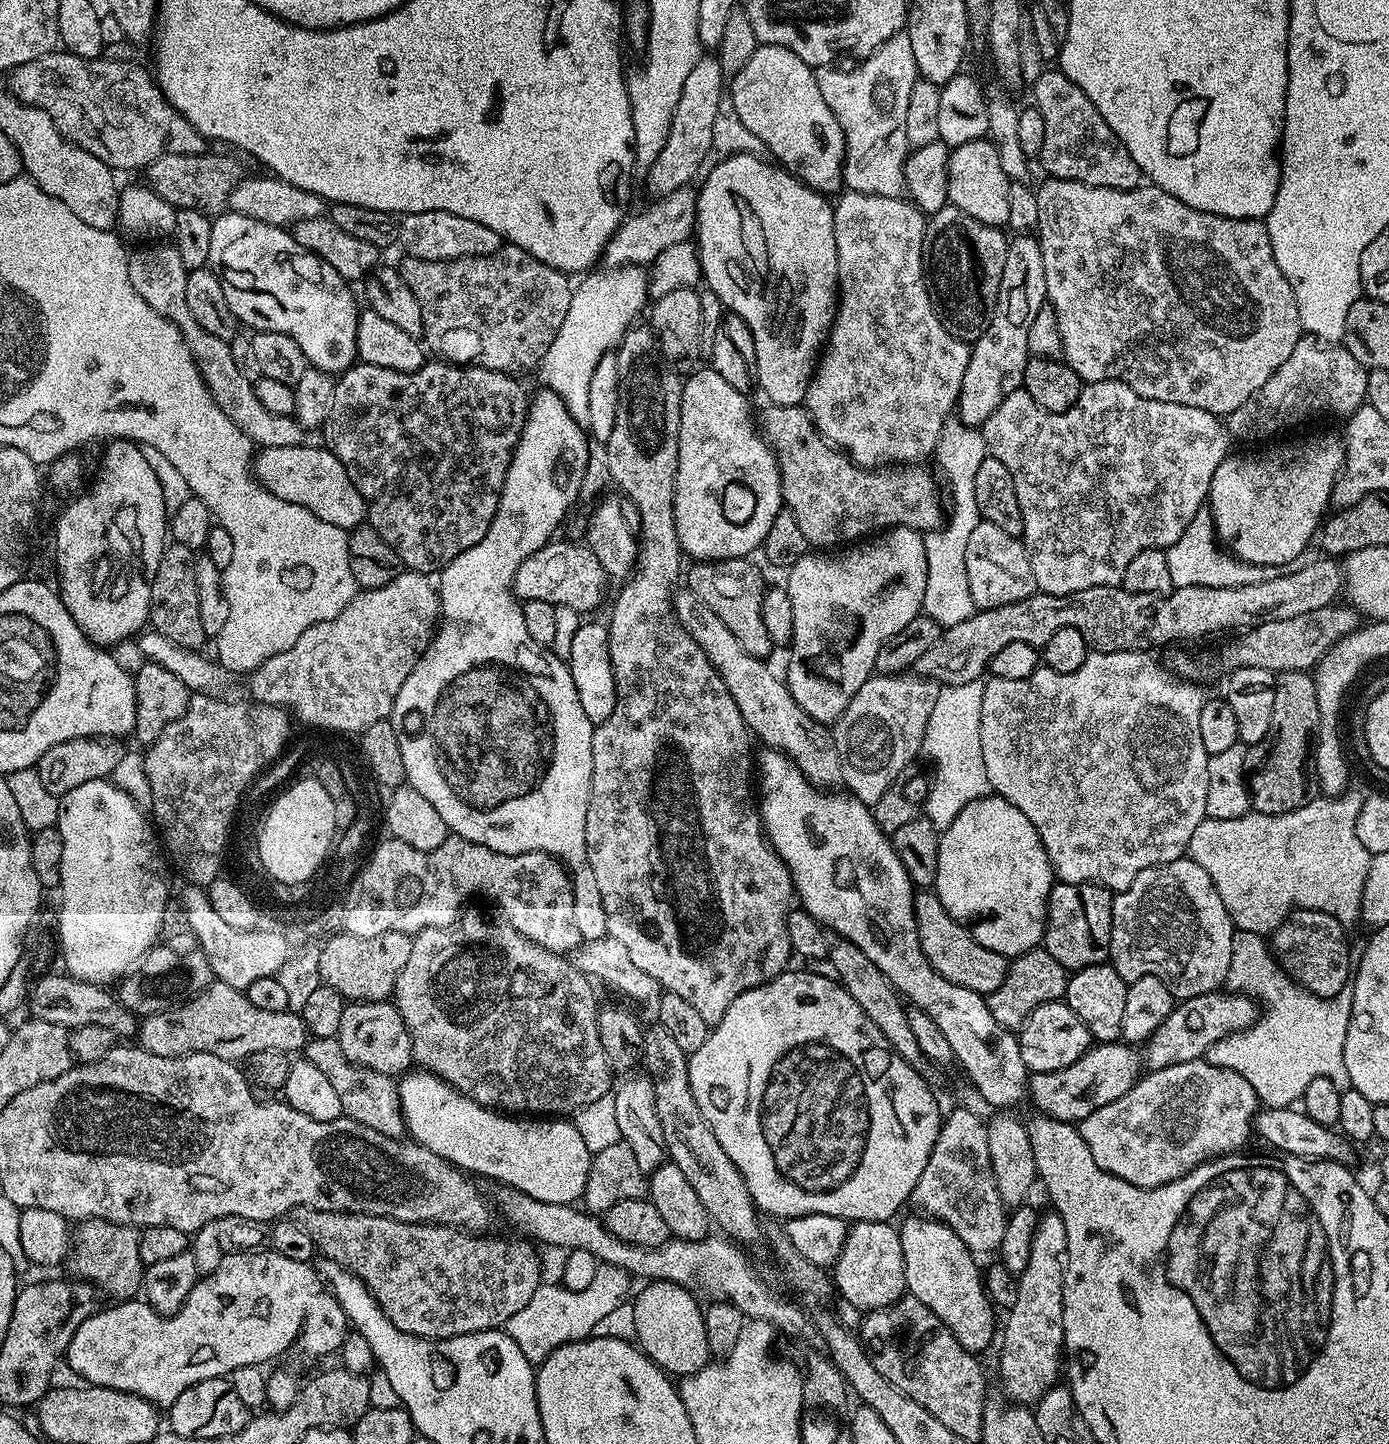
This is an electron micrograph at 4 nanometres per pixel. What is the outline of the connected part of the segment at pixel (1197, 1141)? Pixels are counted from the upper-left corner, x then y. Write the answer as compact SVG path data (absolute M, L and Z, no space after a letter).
M1201 1058L1141 1075L1122 1098L1094 1110L1090 1118L1079 1121L1078 1127L1080 1137L1090 1146L1090 1154L1094 1154L1094 1162L1102 1170L1139 1188L1157 1188L1190 1174L1190 1170L1207 1160L1243 1149L1240 1147L1247 1142L1248 1135L1253 1135L1257 1111L1256 1092L1246 1078Z

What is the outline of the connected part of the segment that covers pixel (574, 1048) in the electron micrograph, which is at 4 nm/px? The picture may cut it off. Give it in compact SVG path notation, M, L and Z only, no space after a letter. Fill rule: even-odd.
M465 911L459 922L450 928L423 928L412 936L410 959L398 974L394 1003L402 1014L402 1022L406 1022L406 1030L410 1030L413 1061L423 1071L434 1073L463 1096L469 1096L486 1108L495 1108L505 1114L543 1114L548 1118L560 1118L565 1114L579 1112L590 1102L598 1102L598 1098L609 1095L614 1084L613 1070L608 1065L606 1050L602 1050L602 1042L598 1038L600 1008L596 1004L596 992L592 987L593 981L578 971L567 955L551 952L533 940L527 940L521 932L514 930L510 922L504 921L503 924L500 920L487 920L476 912Z

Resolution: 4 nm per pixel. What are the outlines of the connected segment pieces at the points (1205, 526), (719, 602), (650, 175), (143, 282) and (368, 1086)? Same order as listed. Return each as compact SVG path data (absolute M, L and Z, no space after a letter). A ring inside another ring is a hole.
M1207 507L1200 508L1198 514L1186 526L1182 538L1166 549L1170 564L1170 578L1173 588L1184 586L1214 586L1229 588L1230 586L1250 586L1258 582L1270 582L1270 578L1278 578L1282 574L1281 565L1247 564L1245 560L1237 560L1235 556L1222 550L1218 543L1216 526L1212 523L1212 513Z
M741 558L738 560L725 560L723 562L719 560L710 560L707 562L696 562L691 566L692 569L687 569L686 572L686 587L690 589L692 592L696 592L698 594L698 598L702 598L702 602L706 602L706 606L710 606L710 610L714 610L714 614L718 614L718 618L722 618L722 622L726 625L730 630L730 634L734 634L734 638L738 638L738 642L742 642L742 650L746 650L750 654L754 654L755 656L761 658L768 658L768 655L774 651L774 645L772 643L772 639L770 638L770 634L766 634L766 622L762 622L762 598L764 597L764 593L766 591L766 583L764 584L764 576L760 573L760 568L756 564L751 564L753 561L748 558Z
M712 54L701 55L682 85L682 98L678 98L674 118L670 120L670 134L666 136L666 146L662 146L662 154L654 158L654 166L646 173L648 188L653 192L653 197L659 198L679 188L689 187L693 183L692 179L699 174L704 159L710 154L713 155L714 121L718 115L718 102L722 102L725 94L726 78L722 74L719 59Z
M168 242L140 246L136 253L133 251L128 257L128 277L134 290L142 294L142 302L146 302L146 306L158 310L158 314L178 326L178 330L184 335L186 346L190 346L190 354L202 374L204 384L222 414L226 414L226 418L230 418L230 422L234 422L234 426L238 426L238 430L242 430L242 434L249 436L253 445L260 448L298 446L305 443L305 429L301 428L295 418L270 414L270 410L266 410L266 406L258 402L252 389L252 381L246 378L246 374L242 374L242 370L238 370L234 362L231 343L222 338L214 338L210 330L202 330L202 326L198 326L198 321L194 314L190 314L190 306L186 302L186 278L189 271L176 247Z
M334 1036L309 1039L302 1049L302 1056L303 1059L314 1062L314 1066L318 1066L322 1074L326 1074L330 1086L334 1086L338 1094L338 1102L342 1102L344 1115L349 1120L362 1126L370 1126L370 1130L378 1130L378 1134L397 1138L405 1135L404 1115L400 1105L400 1085L393 1077L351 1064L342 1054L342 1046Z

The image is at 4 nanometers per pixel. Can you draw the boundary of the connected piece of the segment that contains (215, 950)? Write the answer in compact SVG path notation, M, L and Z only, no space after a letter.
M200 886L185 887L181 894L178 907L185 914L185 921L189 923L191 939L196 939L199 951L210 962L213 977L226 986L234 986L247 990L250 982L258 982L258 978L276 976L279 968L288 960L288 940L280 932L243 932L234 930L210 906L207 891Z

